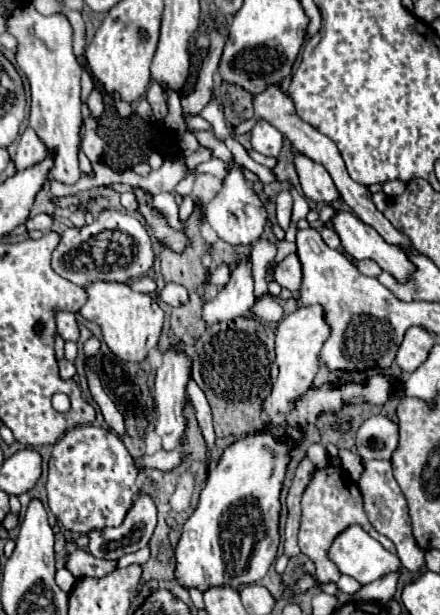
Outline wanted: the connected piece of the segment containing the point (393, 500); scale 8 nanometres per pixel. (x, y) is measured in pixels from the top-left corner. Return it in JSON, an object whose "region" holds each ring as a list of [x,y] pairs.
{"region":[[[362,461],[364,471],[360,477],[372,477],[370,483],[364,485],[362,489],[362,497],[364,497],[364,509],[368,513],[368,519],[372,523],[372,527],[386,535],[390,541],[394,541],[396,549],[398,549],[398,557],[404,565],[404,569],[412,571],[412,573],[420,573],[424,567],[424,551],[414,543],[412,539],[412,525],[410,525],[410,515],[408,515],[408,503],[402,495],[394,475],[392,475],[392,465],[390,461]]]}

